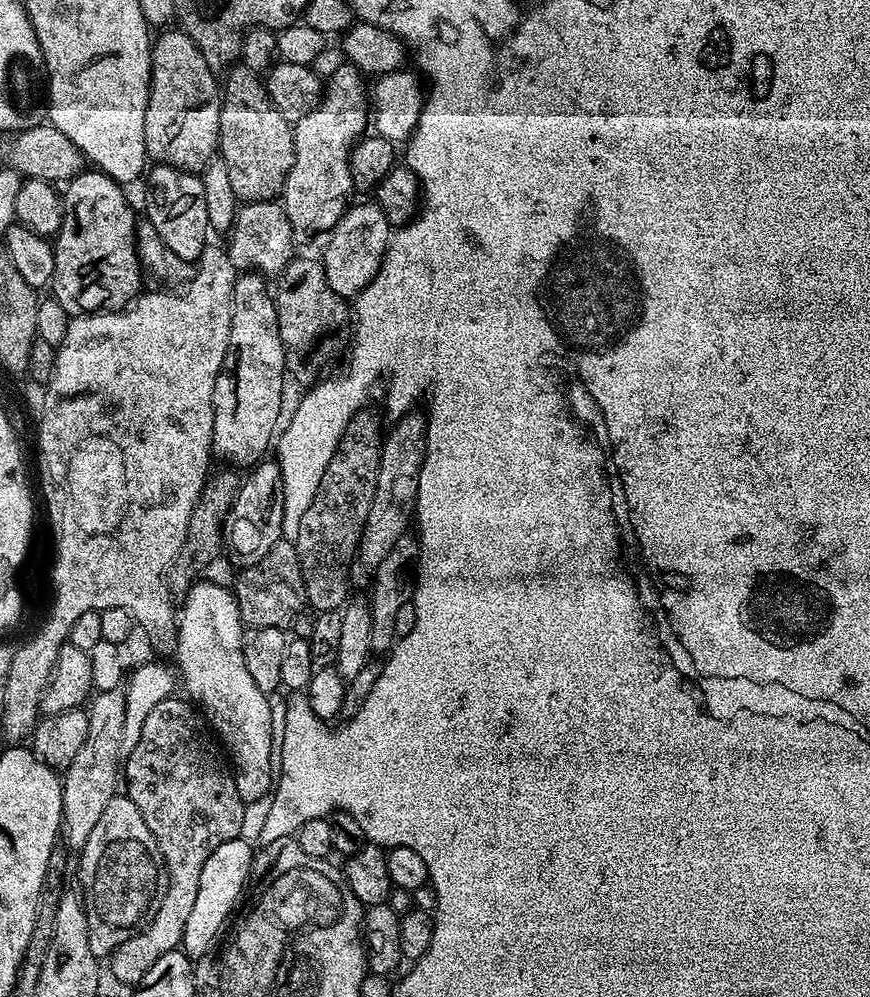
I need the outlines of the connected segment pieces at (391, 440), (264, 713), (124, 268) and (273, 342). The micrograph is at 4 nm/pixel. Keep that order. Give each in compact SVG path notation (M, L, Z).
M413 410L395 421L396 429L385 435L380 450L378 482L374 490L374 502L362 530L358 566L361 573L375 573L376 567L394 550L394 542L409 531L414 520L420 469L424 467L424 458L428 451L428 421L419 411Z
M208 580L198 583L187 589L184 608L182 604L178 612L174 660L180 663L178 676L184 679L187 695L203 709L206 720L228 736L230 751L236 752L238 770L234 775L238 791L252 800L252 796L260 796L268 788L268 759L274 754L269 693L258 690L250 670L246 670L246 625L240 619L233 589Z
M99 170L80 172L67 181L65 188L68 189L63 189L62 192L64 221L54 237L51 295L72 318L93 312L115 312L129 307L141 291L142 277L139 256L136 253L138 216L132 213L132 208L124 197L125 189Z
M245 271L237 275L232 287L228 353L214 386L213 457L221 456L232 466L252 466L267 453L264 452L267 448L269 451L281 423L280 399L284 396L284 376L284 347L278 334L276 301L269 281L255 271Z

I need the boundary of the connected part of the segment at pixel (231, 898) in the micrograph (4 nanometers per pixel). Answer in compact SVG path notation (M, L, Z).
M237 838L230 842L222 842L210 858L206 858L206 866L202 866L202 878L198 878L198 898L194 901L194 907L186 921L184 931L184 943L182 951L189 958L204 958L209 955L212 943L220 932L220 927L228 920L228 915L236 908L240 895L245 895L250 884L252 874L252 857L254 848Z

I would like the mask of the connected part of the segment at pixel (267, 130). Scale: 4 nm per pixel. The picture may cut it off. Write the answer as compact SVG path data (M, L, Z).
M237 63L235 66L227 69L228 77L222 80L222 103L220 106L220 147L218 149L219 159L223 160L226 170L230 170L230 186L234 186L234 194L237 201L246 202L249 205L254 203L262 203L264 200L275 201L277 197L283 193L284 183L290 174L290 170L294 166L294 158L296 157L296 147L292 141L293 125L288 123L286 118L282 118L282 114L278 114L278 110L268 101L268 93L264 90L261 77L257 75L253 69L247 68L244 63Z

